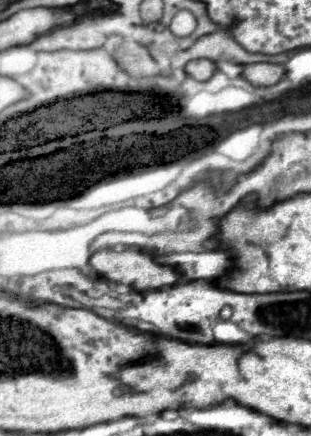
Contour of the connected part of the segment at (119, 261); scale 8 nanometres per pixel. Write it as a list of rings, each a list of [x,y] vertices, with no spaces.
[[[126,248],[122,252],[98,250],[90,258],[90,266],[96,268],[106,280],[130,282],[130,286],[138,286],[138,290],[156,290],[162,286],[172,286],[178,280],[170,274],[170,270],[154,266],[150,252],[134,248]]]

